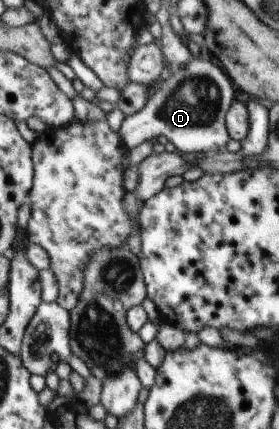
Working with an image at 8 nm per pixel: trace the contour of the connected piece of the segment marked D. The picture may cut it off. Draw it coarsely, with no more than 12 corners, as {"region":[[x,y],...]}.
{"region":[[212,58],[176,68],[118,129],[213,155],[237,90]]}

